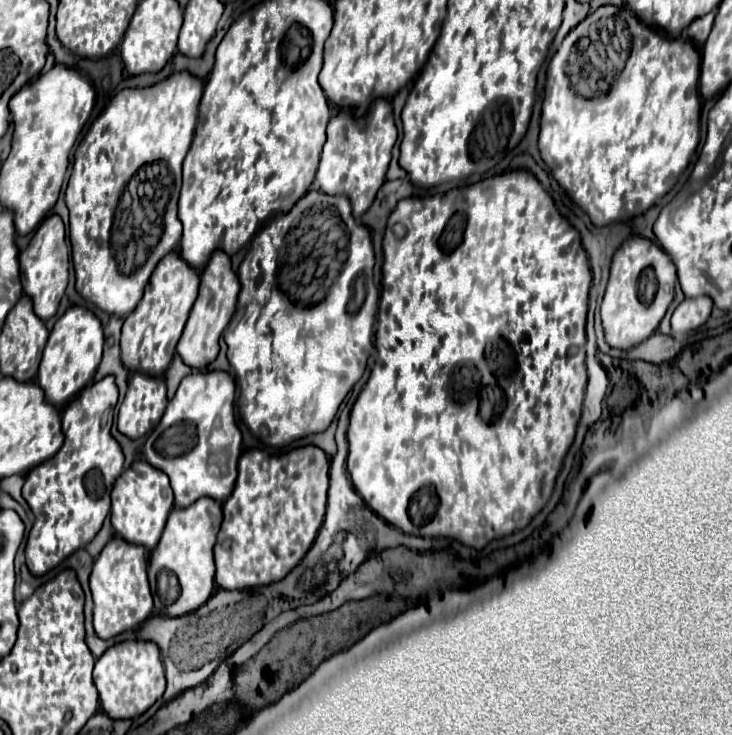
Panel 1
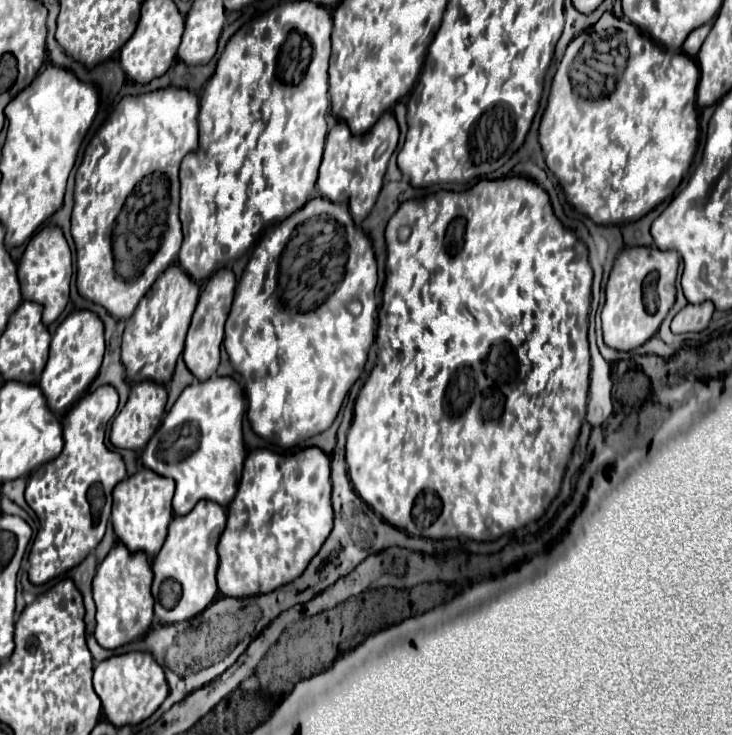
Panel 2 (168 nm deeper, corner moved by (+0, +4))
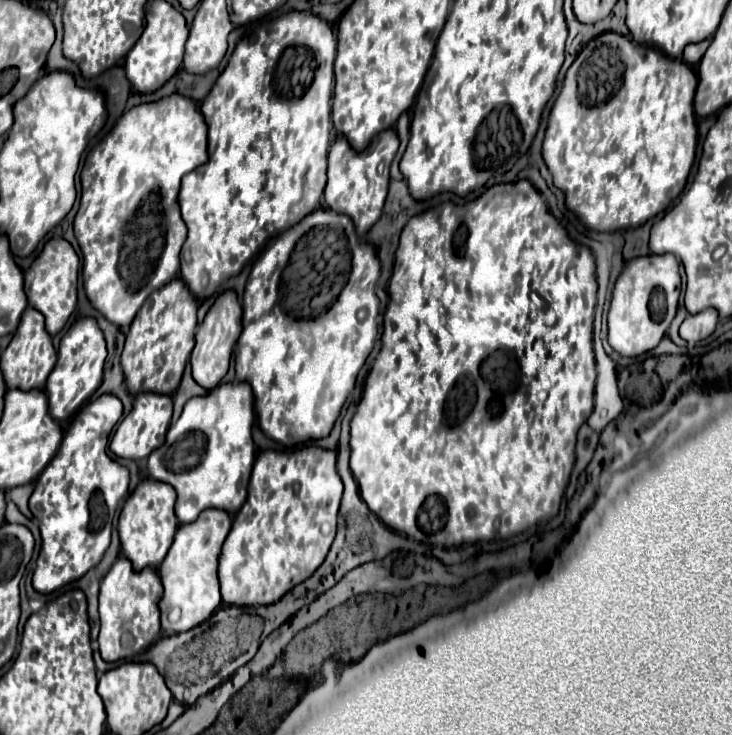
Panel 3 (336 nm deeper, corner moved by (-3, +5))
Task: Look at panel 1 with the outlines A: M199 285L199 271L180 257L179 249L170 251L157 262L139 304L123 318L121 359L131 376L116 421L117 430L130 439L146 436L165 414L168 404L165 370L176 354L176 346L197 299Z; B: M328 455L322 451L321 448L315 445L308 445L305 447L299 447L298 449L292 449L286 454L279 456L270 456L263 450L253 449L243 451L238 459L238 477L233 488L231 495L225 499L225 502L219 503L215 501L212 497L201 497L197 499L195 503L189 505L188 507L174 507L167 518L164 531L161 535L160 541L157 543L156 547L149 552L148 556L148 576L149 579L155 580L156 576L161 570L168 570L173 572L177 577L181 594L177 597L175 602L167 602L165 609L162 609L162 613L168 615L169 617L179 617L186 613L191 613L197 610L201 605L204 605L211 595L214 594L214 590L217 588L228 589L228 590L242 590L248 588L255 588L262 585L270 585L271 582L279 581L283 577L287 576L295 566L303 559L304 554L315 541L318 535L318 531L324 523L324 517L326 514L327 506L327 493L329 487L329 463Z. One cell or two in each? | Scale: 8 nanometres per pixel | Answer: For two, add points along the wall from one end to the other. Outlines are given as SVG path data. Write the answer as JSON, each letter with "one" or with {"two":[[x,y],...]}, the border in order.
{"A":{"two":[[131,373],[133,371],[145,372],[152,376],[161,376],[163,378]]},"B":{"two":[[222,503],[222,518],[213,545],[214,581],[217,587]]}}

